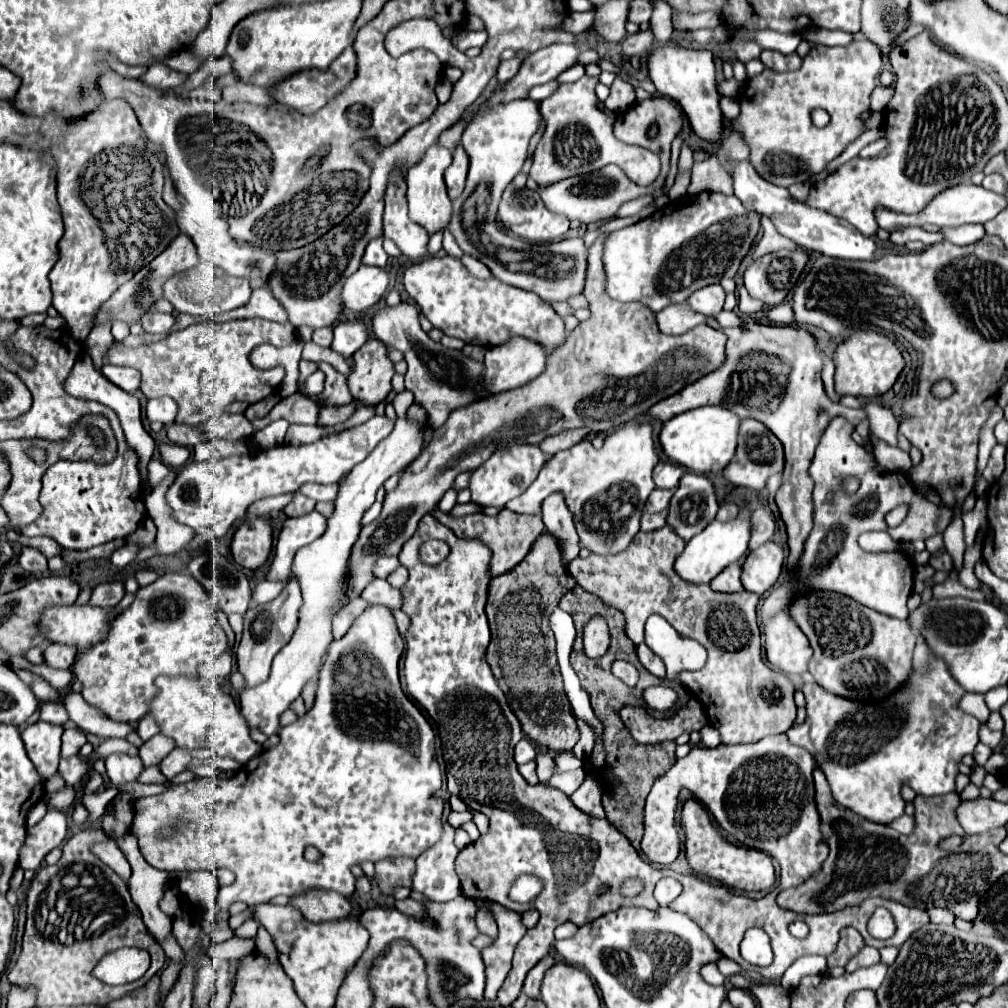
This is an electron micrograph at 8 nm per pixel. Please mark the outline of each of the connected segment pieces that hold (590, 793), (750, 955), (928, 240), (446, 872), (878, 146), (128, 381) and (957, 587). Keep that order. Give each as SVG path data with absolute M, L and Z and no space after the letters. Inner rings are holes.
M580 786L574 794L570 794L572 804L576 804L578 810L594 816L594 818L602 818L604 816L604 808L602 808L602 790L598 786L590 786L590 790L586 790L586 786Z
M750 928L744 934L740 950L742 950L742 958L750 964L756 964L756 966L770 966L772 964L774 954L772 954L770 938L760 928Z
M912 226L910 228L898 228L898 230L894 230L890 234L890 242L894 242L894 244L906 244L910 240L920 240L926 246L930 246L934 242L940 242L942 238L938 234L930 234L930 232L922 230L922 228L916 228L916 226L914 228Z
M444 824L444 838L416 860L412 890L422 892L426 898L436 902L456 898L462 892L458 874L454 870L456 856L458 848L454 846L454 828Z
M880 138L867 146L865 146L860 153L862 158L874 157L880 153L884 153L888 146L888 141L885 138Z
M104 364L102 374L120 386L126 392L134 392L140 386L140 372L136 368L126 368L126 366L114 366L114 364Z
M956 570L952 572L952 576L946 582L934 586L934 598L952 598L952 596L961 596L972 600L985 599L984 594L980 590L968 590L968 588L964 588L958 582L958 578L956 578Z

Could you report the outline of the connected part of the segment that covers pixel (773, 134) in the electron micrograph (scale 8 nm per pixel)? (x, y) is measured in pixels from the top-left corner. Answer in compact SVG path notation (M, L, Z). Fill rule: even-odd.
M852 42L850 46L822 46L814 44L808 56L802 60L802 66L794 72L778 74L764 70L760 76L746 80L740 92L740 116L732 122L734 130L744 134L744 140L750 144L750 162L768 182L776 186L792 186L796 182L808 182L826 166L838 158L848 144L866 132L864 120L860 118L870 108L870 94L878 86L882 72L882 52L870 42ZM814 108L824 108L830 114L830 122L824 128L816 128L810 120Z

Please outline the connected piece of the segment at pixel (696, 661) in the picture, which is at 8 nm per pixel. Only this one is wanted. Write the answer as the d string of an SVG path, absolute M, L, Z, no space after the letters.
M656 614L646 620L644 642L666 664L668 680L674 680L674 676L682 670L700 670L706 662L706 650L702 644L684 636L680 638L680 634Z

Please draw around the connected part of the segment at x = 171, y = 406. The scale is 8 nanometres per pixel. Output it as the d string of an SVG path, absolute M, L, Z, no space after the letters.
M156 398L156 400L148 400L146 404L146 418L150 422L172 424L176 414L178 414L178 404L172 398Z

